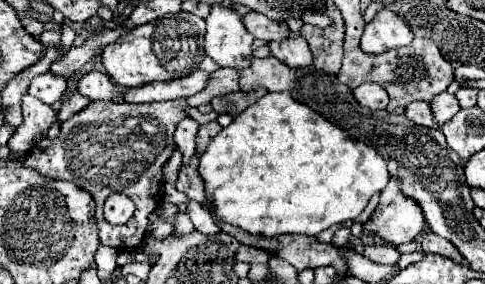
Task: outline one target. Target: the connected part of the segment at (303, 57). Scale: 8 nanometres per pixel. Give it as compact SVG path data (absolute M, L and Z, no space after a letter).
M289 18L287 25L291 34L285 40L279 42L269 42L269 50L271 56L275 56L277 60L281 60L287 66L293 68L307 68L313 64L311 58L311 50L305 42L305 38L301 36L301 21L295 18Z

